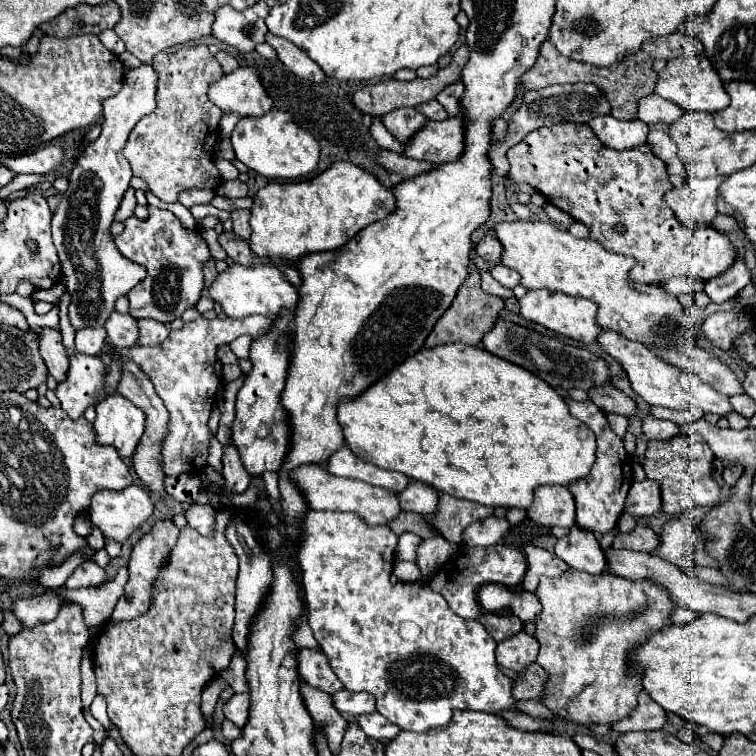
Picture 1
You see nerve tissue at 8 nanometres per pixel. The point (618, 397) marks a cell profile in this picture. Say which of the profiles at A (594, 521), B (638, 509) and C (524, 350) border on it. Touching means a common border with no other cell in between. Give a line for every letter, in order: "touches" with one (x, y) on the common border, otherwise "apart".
A: touches (597, 406)
B: apart
C: touches (599, 385)

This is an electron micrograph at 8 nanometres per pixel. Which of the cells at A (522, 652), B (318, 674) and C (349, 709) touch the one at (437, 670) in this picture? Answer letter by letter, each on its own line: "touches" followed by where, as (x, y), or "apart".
A: touches (494, 655)
B: touches (331, 668)
C: touches (365, 691)

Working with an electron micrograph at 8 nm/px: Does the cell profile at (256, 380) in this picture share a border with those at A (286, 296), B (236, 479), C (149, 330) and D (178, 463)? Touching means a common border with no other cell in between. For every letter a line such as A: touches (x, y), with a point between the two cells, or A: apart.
A: touches (282, 311)
B: touches (240, 459)
C: apart
D: touches (266, 333)

